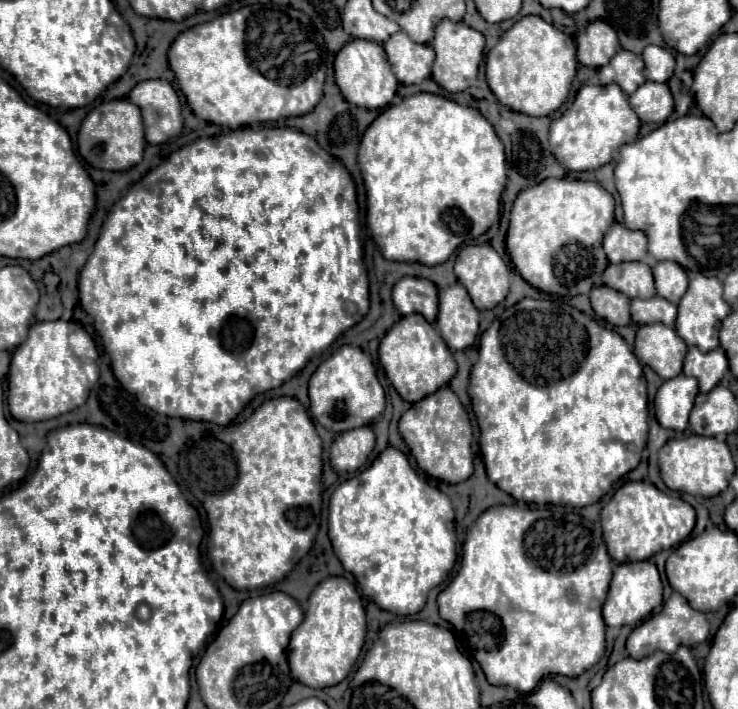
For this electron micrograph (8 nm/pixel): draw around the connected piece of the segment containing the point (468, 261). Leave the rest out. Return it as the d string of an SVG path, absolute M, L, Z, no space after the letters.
M490 244L462 248L458 252L458 258L454 264L454 274L456 274L458 282L462 282L462 286L468 290L468 294L478 310L494 308L496 304L500 304L508 294L510 276L512 276L511 269Z

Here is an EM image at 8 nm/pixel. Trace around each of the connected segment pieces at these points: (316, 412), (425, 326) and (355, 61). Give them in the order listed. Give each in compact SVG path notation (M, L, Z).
M342 346L336 350L326 362L318 366L318 370L310 378L308 386L310 394L310 414L330 432L340 434L344 430L352 430L356 426L372 424L386 406L384 388L378 382L372 358L368 352L356 346Z
M412 314L400 318L392 330L380 342L380 364L386 370L392 386L398 390L402 400L418 402L420 398L436 392L440 386L448 386L456 374L456 362L440 332L426 322L424 316Z
M354 38L350 40L338 54L334 60L334 76L336 76L336 84L340 88L340 92L344 94L344 98L354 104L354 106L362 106L362 108L384 108L392 102L396 88L398 88L398 80L392 74L390 62L384 54L382 44L378 42L370 42L370 40L360 40Z

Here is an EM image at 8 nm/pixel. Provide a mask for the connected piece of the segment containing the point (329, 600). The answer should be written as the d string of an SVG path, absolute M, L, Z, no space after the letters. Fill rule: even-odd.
M330 576L330 578L322 580L320 584L314 586L314 590L308 598L306 618L292 632L292 640L288 646L288 662L290 662L290 670L294 666L294 680L298 680L310 688L336 686L338 682L342 682L348 676L348 672L356 664L360 650L364 646L364 638L366 638L366 612L364 612L362 600L360 600L354 584L348 582L344 576Z

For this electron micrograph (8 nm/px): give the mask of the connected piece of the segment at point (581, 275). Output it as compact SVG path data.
M546 178L540 184L534 184L518 194L510 212L506 248L516 270L534 288L558 296L588 294L594 286L602 284L602 272L608 266L608 258L602 250L602 238L612 222L614 198L598 182L574 178Z

